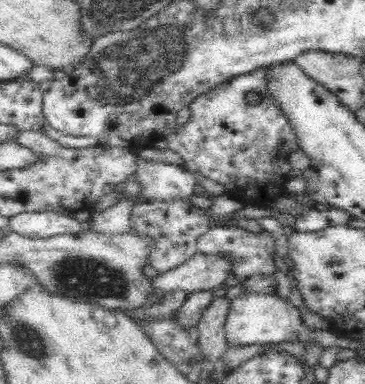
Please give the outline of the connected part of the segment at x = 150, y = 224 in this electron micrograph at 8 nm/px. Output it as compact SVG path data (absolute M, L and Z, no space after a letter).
M221 194L212 198L211 206L202 209L189 204L189 200L182 198L171 198L161 200L160 198L147 198L138 205L132 205L129 212L131 230L137 235L149 237L151 250L148 251L148 262L156 272L163 273L183 265L183 262L193 258L196 254L196 246L199 237L205 234L213 224L219 224L219 218L228 216L236 210L244 208L239 198L228 194Z

